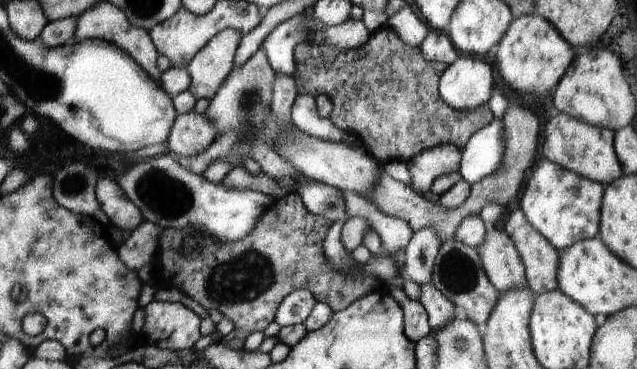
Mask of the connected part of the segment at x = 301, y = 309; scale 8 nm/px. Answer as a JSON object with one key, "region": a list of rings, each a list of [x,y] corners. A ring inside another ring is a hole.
{"region":[[[308,288],[294,290],[279,304],[274,322],[281,327],[303,325],[316,303]]]}

